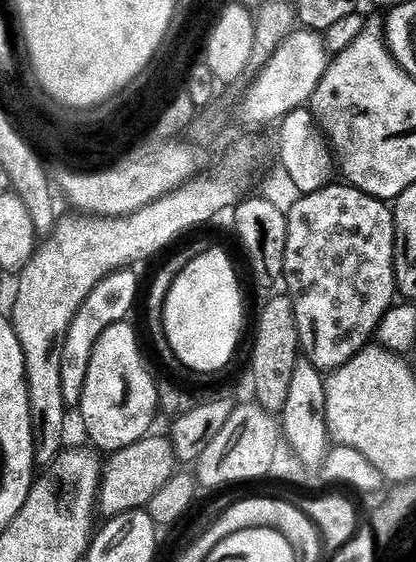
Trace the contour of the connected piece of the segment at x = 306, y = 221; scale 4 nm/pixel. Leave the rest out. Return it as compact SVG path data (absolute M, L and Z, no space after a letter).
M328 185L318 192L312 192L309 195L301 195L297 197L293 203L293 208L288 208L287 214L287 253L285 254L285 273L283 276L284 286L289 286L290 292L297 291L297 295L292 296L293 312L295 313L295 321L297 322L297 332L299 333L299 341L301 342L301 351L304 358L311 361L311 365L315 365L315 369L319 369L322 373L332 373L338 371L343 365L347 365L347 361L351 361L351 357L355 357L365 347L370 346L371 340L376 336L377 328L381 326L383 317L395 305L393 298L398 298L397 278L395 277L395 261L393 260L393 249L396 247L395 229L393 228L393 213L390 204L384 199L376 199L367 193L363 193L358 187L348 185Z

